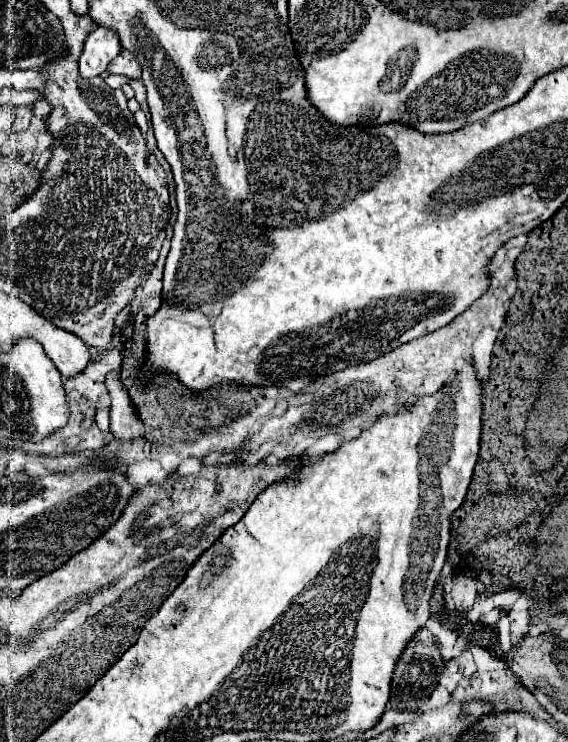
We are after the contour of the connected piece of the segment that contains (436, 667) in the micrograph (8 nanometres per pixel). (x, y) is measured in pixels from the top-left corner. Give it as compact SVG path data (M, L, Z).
M423 627L415 633L415 637L411 639L411 643L407 645L407 649L403 651L397 669L395 669L395 677L391 683L391 699L389 699L389 707L395 711L407 711L407 713L415 713L419 711L421 703L425 699L431 697L433 689L437 687L437 681L443 673L445 665L443 665L443 657L437 649L437 641L431 637L431 633Z

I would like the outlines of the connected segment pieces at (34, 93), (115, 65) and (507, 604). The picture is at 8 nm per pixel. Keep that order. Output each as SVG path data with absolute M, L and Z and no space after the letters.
M27 90L25 92L10 91L10 98L12 98L10 102L13 102L16 105L31 105L36 101L42 100L43 95L41 95L41 92L38 90Z
M121 51L107 67L109 73L115 73L115 75L125 75L129 79L139 79L141 77L141 67L135 59L133 53L129 51Z
M507 589L507 591L501 591L501 593L493 595L495 605L497 605L499 609L503 609L503 611L511 611L513 603L517 601L517 597L519 597L519 591L517 591L517 589Z

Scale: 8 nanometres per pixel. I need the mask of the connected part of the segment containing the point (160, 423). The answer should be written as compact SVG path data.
M137 329L133 335L133 345L123 351L123 365L121 365L121 377L123 385L129 391L131 401L137 407L137 413L145 425L145 439L153 443L185 443L185 441L197 441L205 429L213 427L219 429L229 423L229 419L243 417L251 411L251 407L257 405L259 389L249 389L237 383L223 383L217 387L211 387L205 393L193 393L185 389L175 377L161 375L153 377L149 387L141 387L141 383L135 379L135 373L139 371L139 365L145 355L145 329Z

